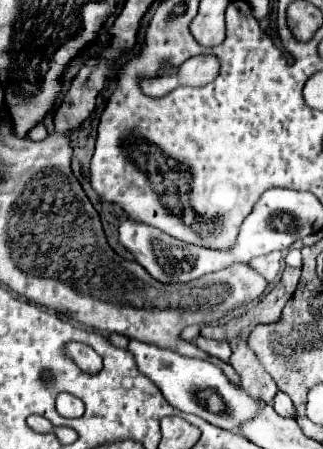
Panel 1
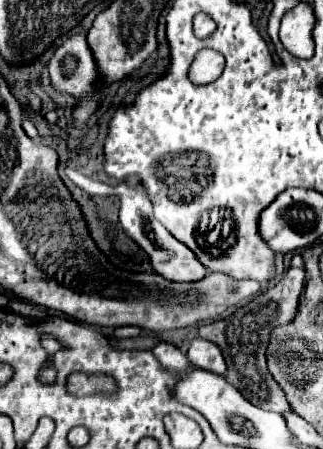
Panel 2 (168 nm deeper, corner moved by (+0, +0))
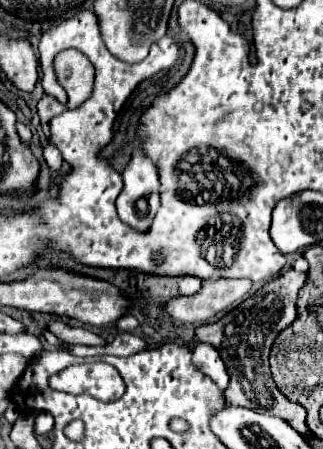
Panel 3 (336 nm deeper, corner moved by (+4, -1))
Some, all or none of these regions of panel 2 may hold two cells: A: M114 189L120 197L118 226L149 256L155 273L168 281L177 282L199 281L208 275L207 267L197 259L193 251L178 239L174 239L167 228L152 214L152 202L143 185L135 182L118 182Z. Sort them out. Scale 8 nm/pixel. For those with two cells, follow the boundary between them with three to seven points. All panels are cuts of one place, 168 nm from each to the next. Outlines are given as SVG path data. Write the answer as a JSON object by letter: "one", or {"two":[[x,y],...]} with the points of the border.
{"A":"one"}

